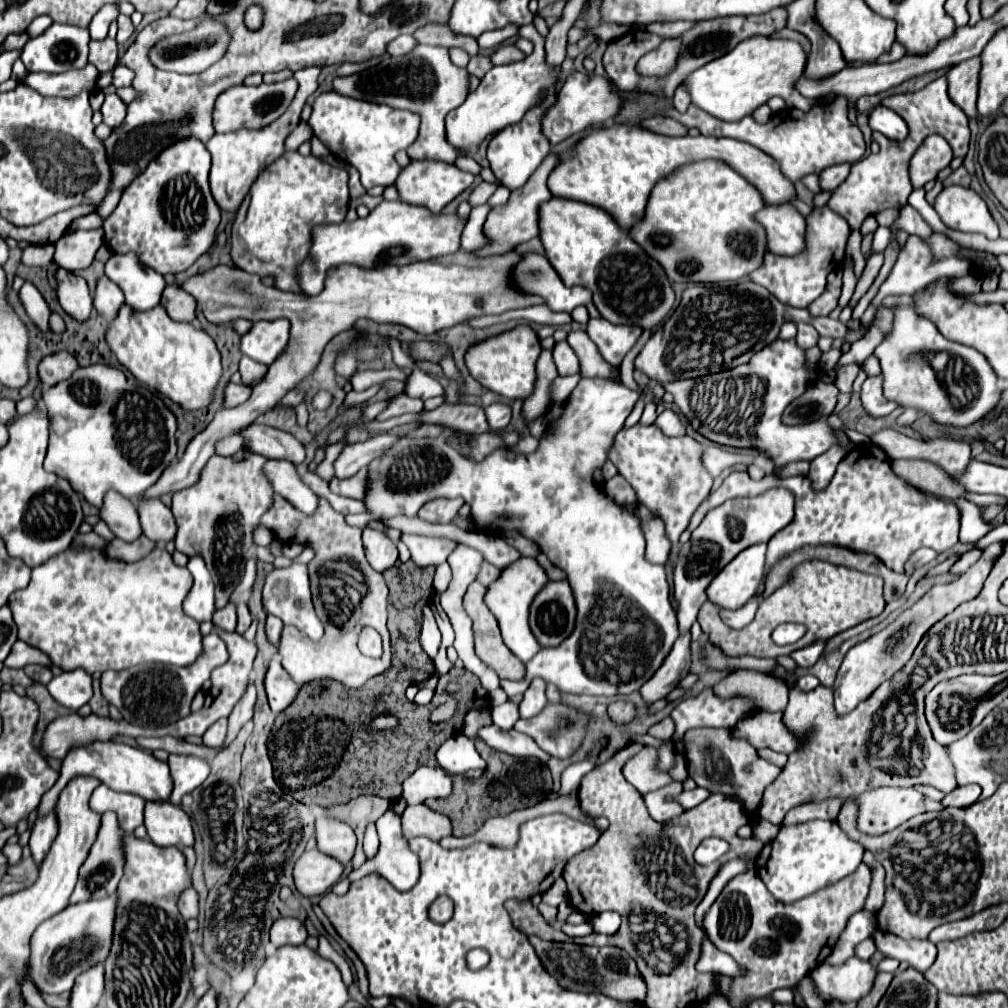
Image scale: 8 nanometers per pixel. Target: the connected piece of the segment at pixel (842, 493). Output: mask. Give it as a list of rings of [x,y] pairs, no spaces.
[[[860,444],[860,446],[854,446],[848,456],[840,462],[834,478],[832,478],[832,484],[824,490],[824,492],[812,492],[812,486],[808,484],[808,478],[806,476],[794,476],[794,478],[774,478],[772,474],[764,476],[762,480],[754,482],[746,472],[732,472],[718,490],[714,490],[702,504],[700,508],[694,512],[692,520],[690,520],[690,526],[688,530],[694,530],[704,514],[716,506],[720,506],[722,502],[726,502],[728,498],[736,498],[736,496],[756,496],[772,486],[784,486],[788,490],[794,492],[796,496],[796,516],[794,520],[782,528],[776,536],[772,536],[772,540],[768,542],[768,568],[766,572],[770,570],[770,566],[786,556],[788,552],[800,548],[800,546],[806,546],[806,544],[840,544],[840,546],[848,546],[852,550],[864,550],[864,552],[870,552],[874,556],[878,556],[888,568],[896,570],[896,572],[902,572],[902,566],[904,562],[908,560],[908,556],[922,548],[922,546],[928,546],[928,548],[934,548],[938,554],[942,552],[948,552],[952,550],[956,544],[958,544],[958,534],[960,534],[960,510],[954,506],[954,504],[944,504],[944,502],[938,502],[936,498],[924,498],[916,488],[910,488],[908,482],[904,482],[902,478],[898,478],[892,468],[890,468],[890,462],[886,460],[886,456],[880,452],[880,450],[874,450],[874,444]]]

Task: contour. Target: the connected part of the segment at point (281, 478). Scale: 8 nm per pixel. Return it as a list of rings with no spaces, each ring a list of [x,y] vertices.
[[[270,460],[264,466],[264,474],[272,480],[276,494],[286,498],[294,508],[312,516],[318,510],[318,496],[312,492],[308,484],[296,472],[296,466],[286,460]]]

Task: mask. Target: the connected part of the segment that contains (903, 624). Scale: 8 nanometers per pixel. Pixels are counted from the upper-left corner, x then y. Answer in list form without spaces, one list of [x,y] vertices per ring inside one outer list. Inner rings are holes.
[[[992,544],[988,546],[982,556],[978,558],[976,564],[972,564],[962,576],[954,578],[952,582],[948,584],[942,584],[942,586],[934,586],[928,594],[924,594],[910,610],[904,612],[904,616],[898,616],[894,620],[894,624],[882,628],[880,632],[872,634],[868,640],[852,646],[846,656],[844,656],[844,662],[838,670],[838,676],[836,676],[836,682],[834,682],[834,706],[838,710],[842,710],[844,714],[850,714],[860,702],[864,702],[882,682],[890,680],[896,672],[900,672],[904,668],[904,664],[912,658],[912,652],[916,650],[918,642],[922,640],[922,636],[938,622],[942,620],[946,614],[950,614],[952,610],[956,610],[962,602],[968,602],[968,600],[974,600],[982,586],[984,586],[984,580],[988,578],[990,574],[990,568],[996,560],[996,556],[1000,556],[1000,544]]]

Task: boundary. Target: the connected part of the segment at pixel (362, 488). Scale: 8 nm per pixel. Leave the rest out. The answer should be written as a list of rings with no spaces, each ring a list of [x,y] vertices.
[[[362,468],[358,474],[346,480],[330,480],[330,490],[340,496],[362,500],[368,492],[368,468]]]

